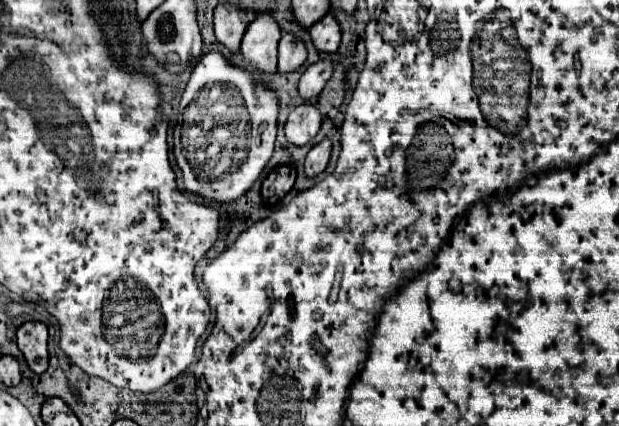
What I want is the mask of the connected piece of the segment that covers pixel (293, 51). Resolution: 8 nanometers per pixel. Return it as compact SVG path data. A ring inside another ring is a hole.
M283 33L279 41L279 73L291 73L307 59L307 47L291 33Z

